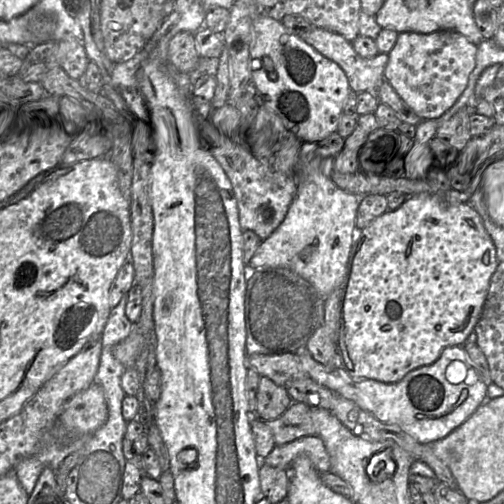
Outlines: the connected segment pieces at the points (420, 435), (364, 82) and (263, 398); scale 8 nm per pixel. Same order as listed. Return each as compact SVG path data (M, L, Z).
M453 345L444 348L435 362L408 372L401 380L394 383L352 378L343 367L327 368L315 361L306 349L296 354L300 356L303 368L309 377L317 384L328 388L337 396L355 402L361 409L371 413L379 421L398 425L404 432L421 444L431 444L448 436L467 420L487 399L488 386L469 361L462 345Z
M312 26L299 36L320 54L337 63L347 76L350 90L376 93L384 81L388 54L378 53L371 58L361 57L352 43L341 35Z
M260 377L255 410L256 417L264 422L275 420L285 413L292 402L284 387L276 385L269 378Z

